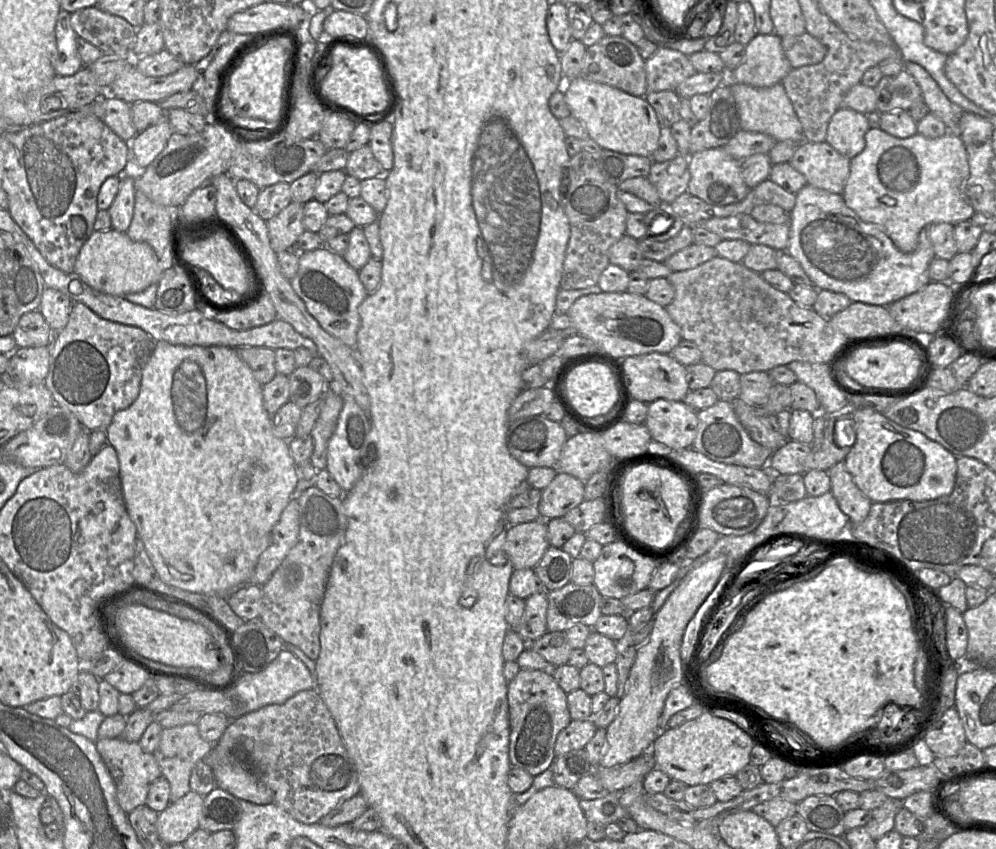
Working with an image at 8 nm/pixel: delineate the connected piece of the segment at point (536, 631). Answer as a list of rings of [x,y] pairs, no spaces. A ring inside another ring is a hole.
[[[547,591],[535,593],[525,599],[525,610],[520,623],[513,628],[526,642],[532,642],[547,632]]]

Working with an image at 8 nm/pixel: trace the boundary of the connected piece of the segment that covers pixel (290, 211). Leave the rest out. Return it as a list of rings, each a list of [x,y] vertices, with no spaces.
[[[292,201],[279,214],[267,221],[270,246],[276,254],[291,250],[305,231],[303,208],[304,204]]]

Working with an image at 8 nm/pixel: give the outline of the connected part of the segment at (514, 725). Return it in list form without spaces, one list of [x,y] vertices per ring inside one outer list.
[[[520,669],[515,678],[508,682],[507,699],[511,767],[524,769],[535,777],[556,759],[554,746],[557,736],[572,721],[567,706],[567,694],[552,675],[541,670]]]

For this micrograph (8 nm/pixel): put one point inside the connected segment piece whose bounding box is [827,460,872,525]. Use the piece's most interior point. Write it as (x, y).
(852, 502)

